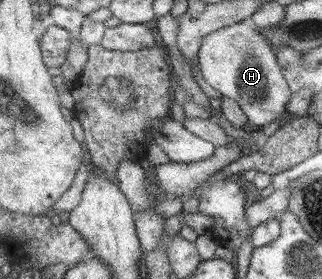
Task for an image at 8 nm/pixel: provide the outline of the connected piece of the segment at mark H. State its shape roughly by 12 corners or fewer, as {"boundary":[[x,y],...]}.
{"boundary":[[249,20],[207,37],[204,80],[252,124],[292,98],[279,57]]}

